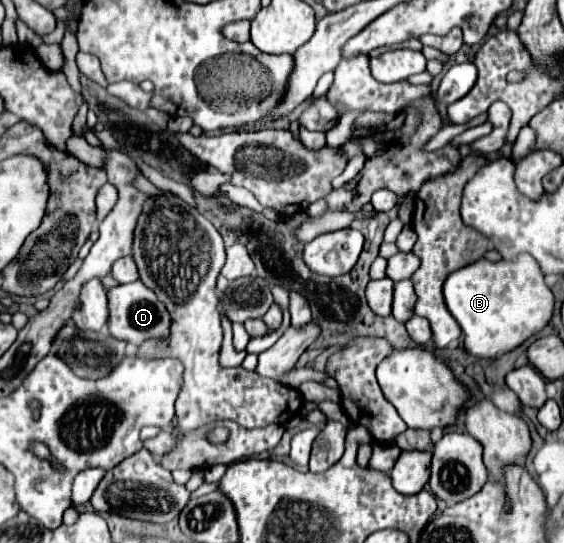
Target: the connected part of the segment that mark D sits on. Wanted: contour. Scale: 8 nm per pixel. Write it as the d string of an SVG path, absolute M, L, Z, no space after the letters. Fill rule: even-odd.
M141 280L133 284L119 284L107 292L109 298L109 320L107 320L107 330L111 336L117 340L125 340L129 344L139 346L143 340L149 338L163 338L169 334L169 314L165 306L157 300L153 290L145 288Z

